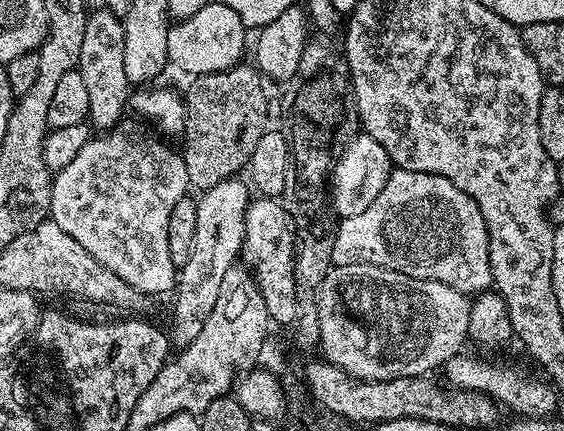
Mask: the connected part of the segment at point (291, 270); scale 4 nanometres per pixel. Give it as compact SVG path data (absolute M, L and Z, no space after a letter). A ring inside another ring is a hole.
M262 196L248 201L241 258L255 276L272 323L290 327L297 312L295 291L295 232L282 201Z

